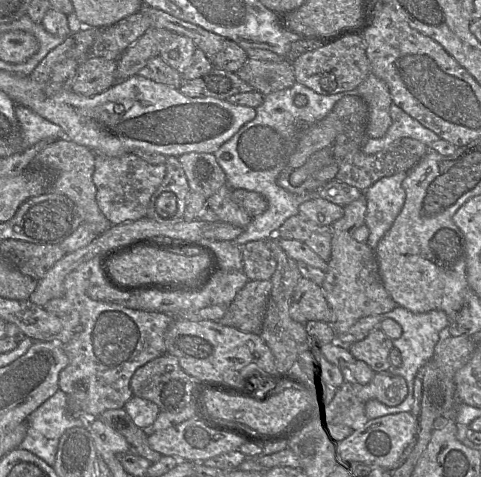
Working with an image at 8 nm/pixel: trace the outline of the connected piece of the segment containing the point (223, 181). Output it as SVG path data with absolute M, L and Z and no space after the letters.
M190 152L177 158L185 172L190 190L201 193L205 198L228 185L225 172L213 153Z

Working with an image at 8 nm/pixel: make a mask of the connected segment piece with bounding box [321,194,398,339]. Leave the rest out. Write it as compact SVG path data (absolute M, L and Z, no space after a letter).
M362 194L345 206L345 214L332 226L331 258L322 283L324 295L332 309L332 326L340 339L349 338L351 328L363 317L386 315L398 305L382 281L374 250L367 243L354 239L354 232L365 224L367 200Z

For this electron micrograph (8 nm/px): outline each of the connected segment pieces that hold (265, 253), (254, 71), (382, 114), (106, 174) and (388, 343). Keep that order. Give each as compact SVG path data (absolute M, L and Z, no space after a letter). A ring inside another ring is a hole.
M264 240L250 241L243 246L243 271L250 280L270 280L277 262Z
M248 57L236 74L264 96L290 88L296 82L292 62L286 58L272 62Z
M370 73L357 89L368 106L367 136L382 138L392 124L390 108L393 100L388 85Z
M134 153L115 157L96 154L93 182L97 189L96 201L99 209L112 225L144 218L150 199L165 174L165 164L149 164Z
M374 329L366 338L353 342L349 350L356 360L365 361L376 372L388 372L392 368L390 352L394 341L381 329Z

